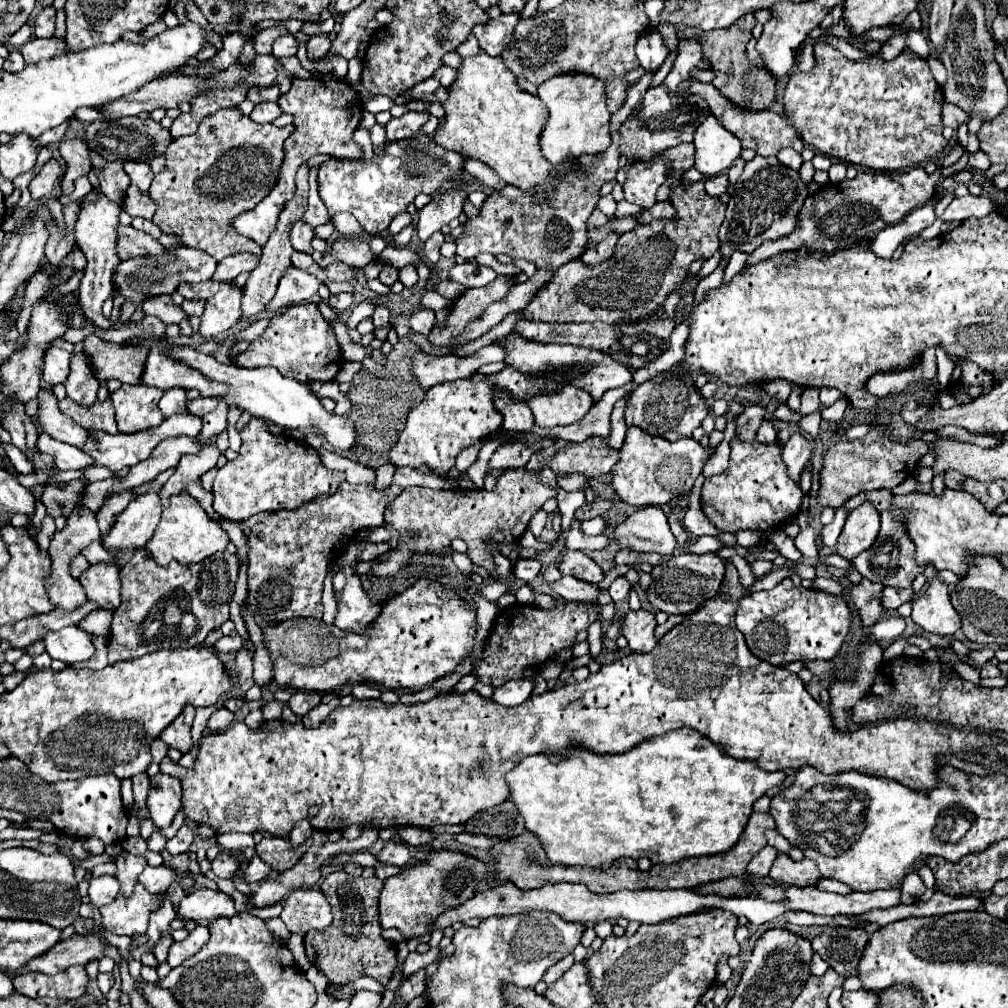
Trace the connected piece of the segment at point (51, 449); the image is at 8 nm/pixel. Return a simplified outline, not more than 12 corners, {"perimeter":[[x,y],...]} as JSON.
{"perimeter":[[40,433],[38,449],[58,469],[86,469],[94,459],[72,445]]}

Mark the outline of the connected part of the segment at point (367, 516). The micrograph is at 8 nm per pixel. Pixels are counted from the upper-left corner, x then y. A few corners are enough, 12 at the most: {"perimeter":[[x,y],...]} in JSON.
{"perimeter":[[398,469],[392,485],[274,511],[248,535],[246,607],[270,625],[322,619],[346,536],[380,527],[404,487],[456,477]]}

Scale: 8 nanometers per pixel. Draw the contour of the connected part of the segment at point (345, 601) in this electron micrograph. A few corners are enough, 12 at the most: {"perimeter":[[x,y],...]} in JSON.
{"perimeter":[[350,545],[334,575],[334,625],[366,633],[380,605],[362,589],[358,547]]}

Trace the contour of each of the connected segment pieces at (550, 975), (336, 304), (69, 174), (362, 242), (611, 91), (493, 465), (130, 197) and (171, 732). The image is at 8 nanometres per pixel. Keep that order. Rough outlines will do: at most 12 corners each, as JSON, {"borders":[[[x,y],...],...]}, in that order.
{"borders":[[[574,955],[564,957],[550,967],[544,981],[550,985],[558,981],[574,965]],[[350,293],[330,295],[328,305],[336,313],[352,305]],[[62,141],[66,161],[62,193],[74,191],[74,181],[92,169],[84,141]],[[336,239],[324,255],[328,263],[342,261],[366,267],[376,259],[368,239]],[[642,67],[608,83],[608,111],[626,103],[626,91],[646,71]],[[544,437],[536,443],[506,443],[492,459],[490,469],[520,469],[528,459],[552,447]],[[130,185],[124,211],[152,219],[156,203],[148,193]],[[186,709],[160,741],[180,753],[194,745],[190,737],[194,709]]]}

